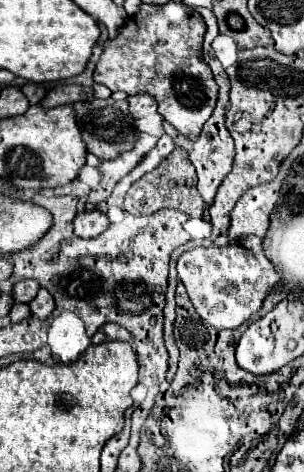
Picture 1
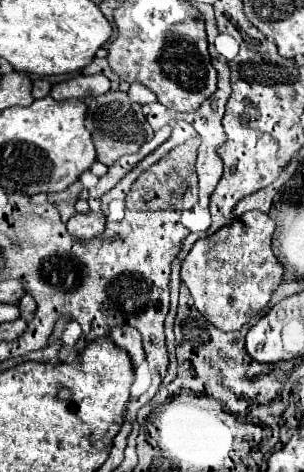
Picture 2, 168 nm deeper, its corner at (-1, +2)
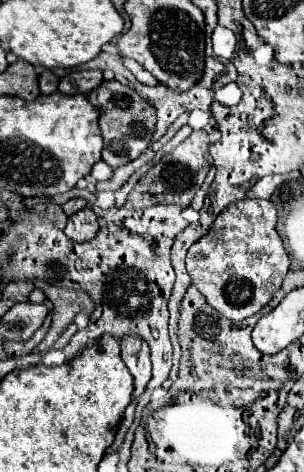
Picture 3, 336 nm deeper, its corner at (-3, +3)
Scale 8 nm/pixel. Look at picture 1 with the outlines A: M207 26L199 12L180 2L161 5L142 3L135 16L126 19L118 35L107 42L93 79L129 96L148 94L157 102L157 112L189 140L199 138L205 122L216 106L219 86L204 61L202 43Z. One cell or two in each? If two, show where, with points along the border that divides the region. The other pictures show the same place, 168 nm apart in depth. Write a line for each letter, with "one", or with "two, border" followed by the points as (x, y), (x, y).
A: one

